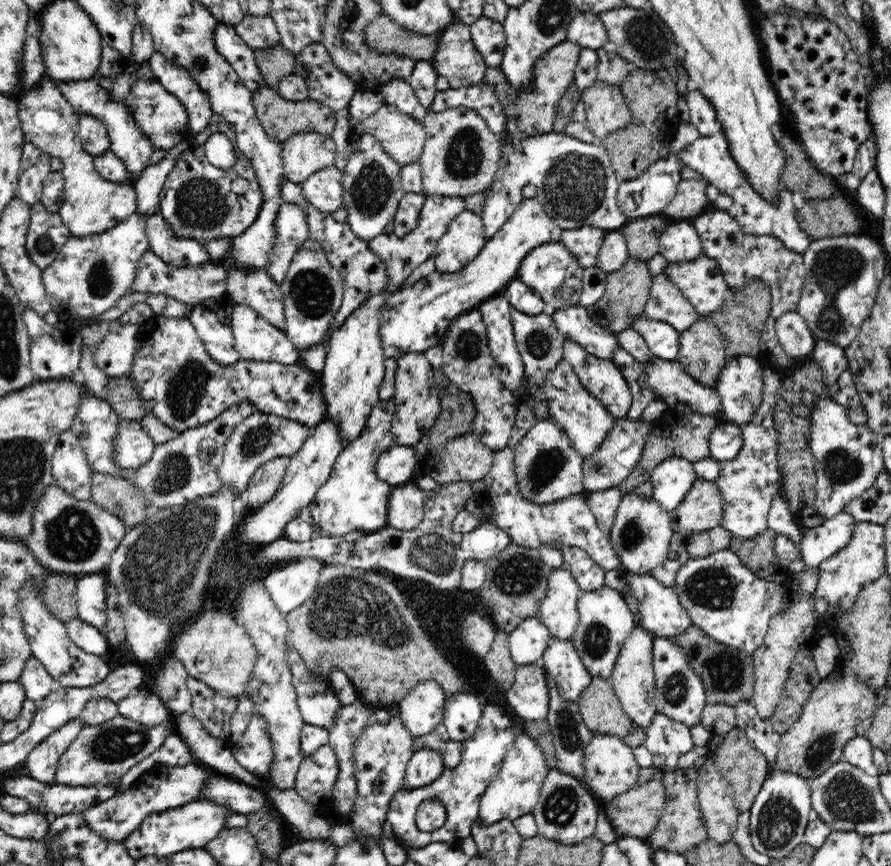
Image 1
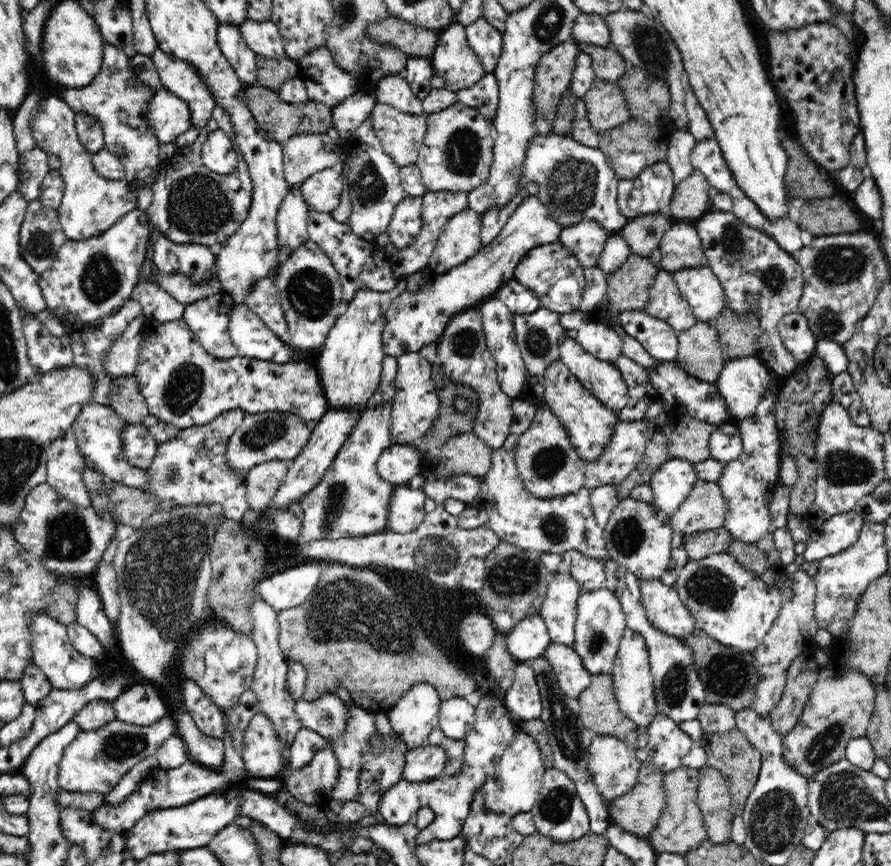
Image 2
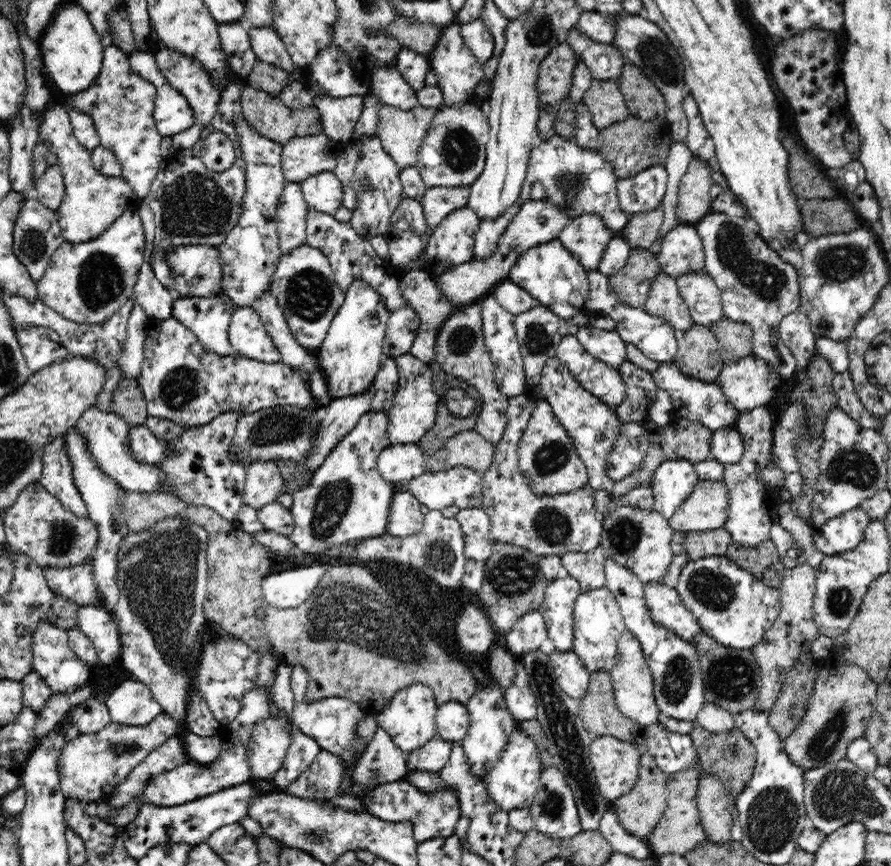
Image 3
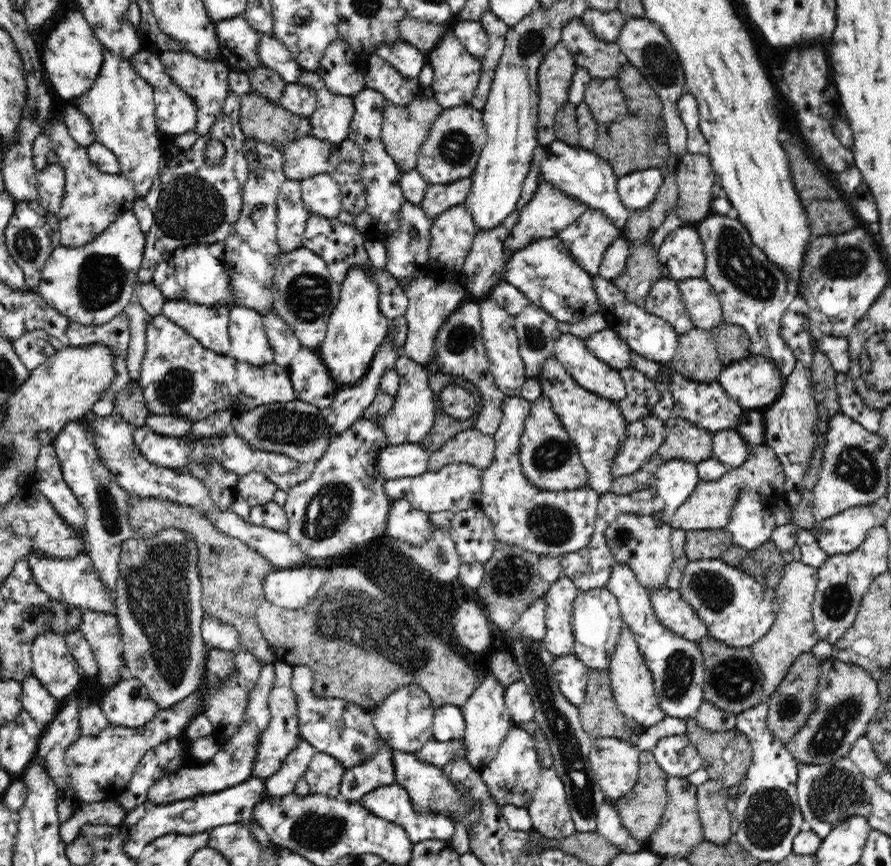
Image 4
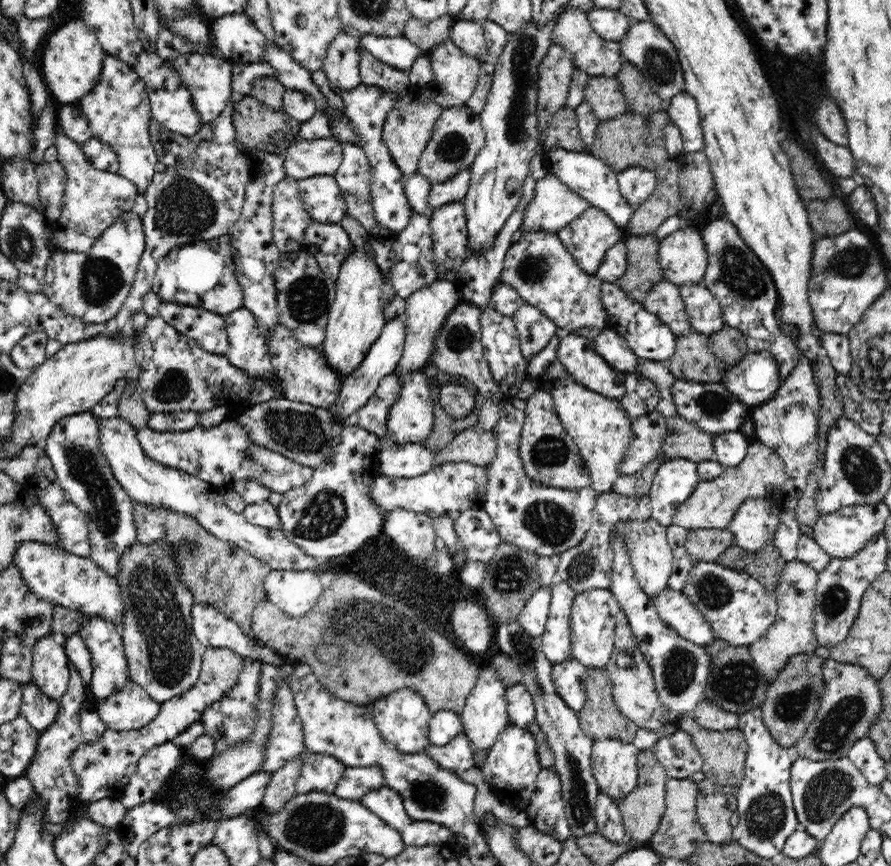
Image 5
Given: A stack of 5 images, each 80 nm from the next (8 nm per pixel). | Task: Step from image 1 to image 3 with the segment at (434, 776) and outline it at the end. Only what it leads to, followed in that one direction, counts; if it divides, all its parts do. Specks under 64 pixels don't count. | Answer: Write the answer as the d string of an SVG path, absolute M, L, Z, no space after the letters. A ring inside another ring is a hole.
M437 737L429 740L424 746L407 753L407 768L440 773L450 763L452 745L452 742Z

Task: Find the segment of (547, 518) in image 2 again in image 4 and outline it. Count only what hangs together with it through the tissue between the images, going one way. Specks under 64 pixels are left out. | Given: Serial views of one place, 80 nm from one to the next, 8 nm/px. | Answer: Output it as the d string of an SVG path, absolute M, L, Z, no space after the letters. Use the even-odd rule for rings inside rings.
M520 396L505 398L503 417L498 425L498 430L493 434L494 460L483 470L480 510L490 521L498 543L516 545L534 552L540 557L561 557L565 553L578 553L579 550L586 548L588 542L593 538L599 494L588 486L572 491L542 491L526 478L519 459L519 446L524 422L527 415L530 414L530 406L531 401Z

